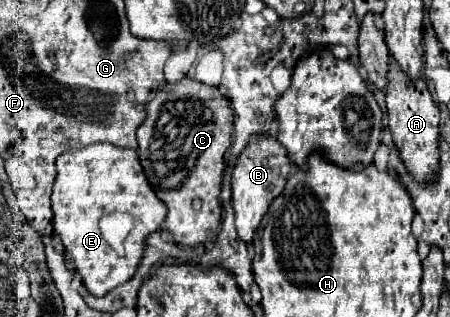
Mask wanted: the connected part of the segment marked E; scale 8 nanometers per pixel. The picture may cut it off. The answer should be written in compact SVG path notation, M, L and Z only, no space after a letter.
M92 144L82 150L64 152L62 158L56 160L56 168L58 176L52 192L54 232L60 236L66 252L72 256L72 262L76 264L76 270L82 276L88 292L94 296L104 296L136 274L148 236L160 230L166 218L166 204L154 194L154 190L150 190L136 150L110 144Z

